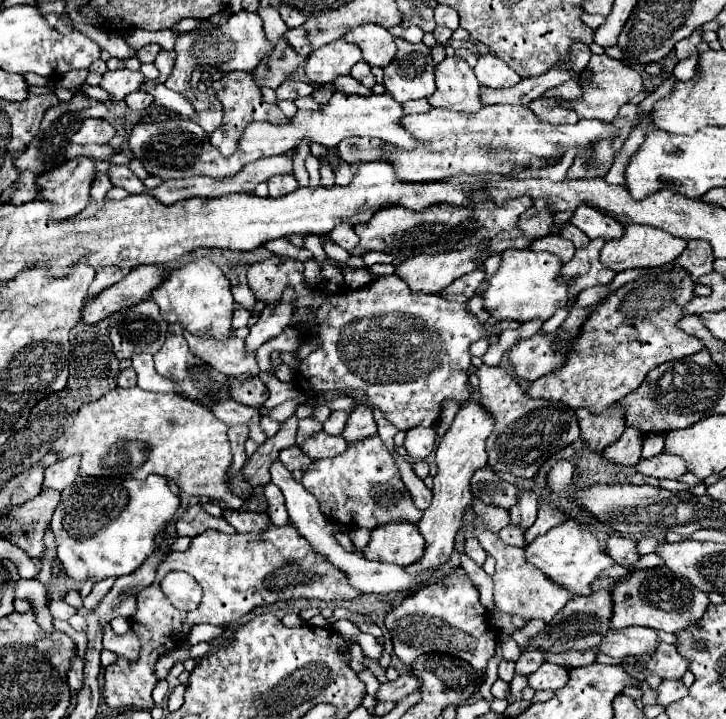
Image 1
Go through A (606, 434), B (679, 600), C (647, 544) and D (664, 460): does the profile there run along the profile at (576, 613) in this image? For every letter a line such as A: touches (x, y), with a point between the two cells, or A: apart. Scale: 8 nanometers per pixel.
A: apart
B: touches (613, 603)
C: apart
D: apart

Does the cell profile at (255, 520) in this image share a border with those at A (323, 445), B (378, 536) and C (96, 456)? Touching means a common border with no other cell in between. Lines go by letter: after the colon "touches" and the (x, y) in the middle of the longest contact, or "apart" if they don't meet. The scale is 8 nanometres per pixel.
A: apart
B: apart
C: touches (234, 508)

